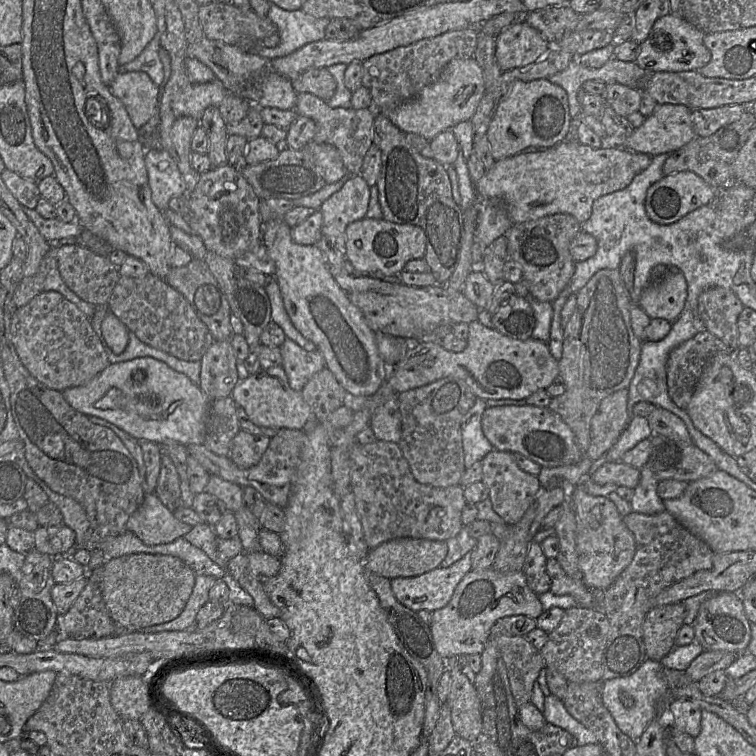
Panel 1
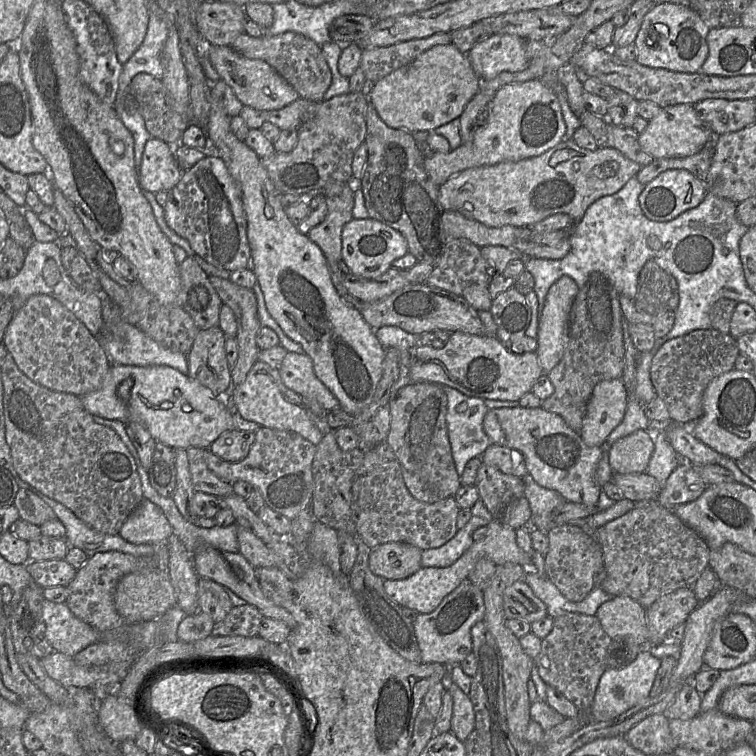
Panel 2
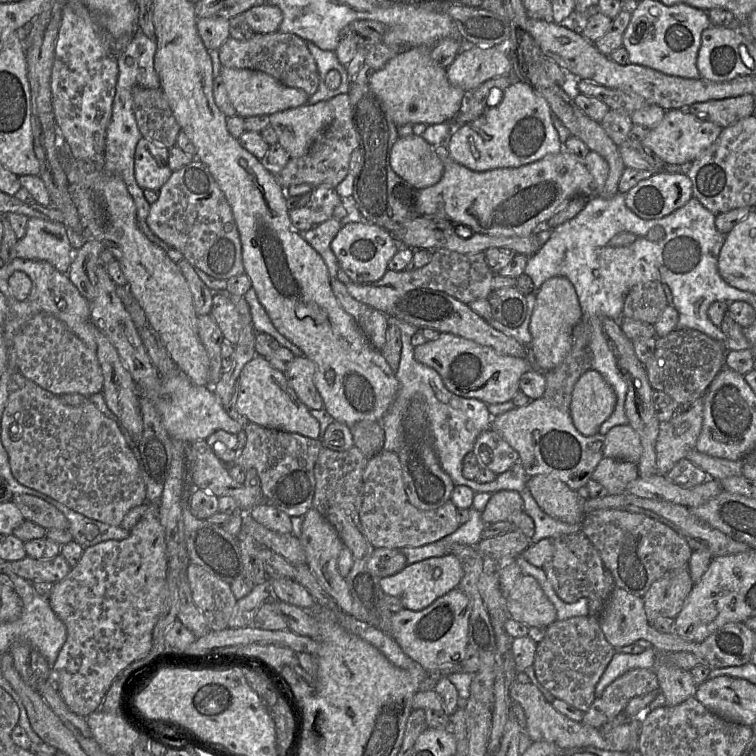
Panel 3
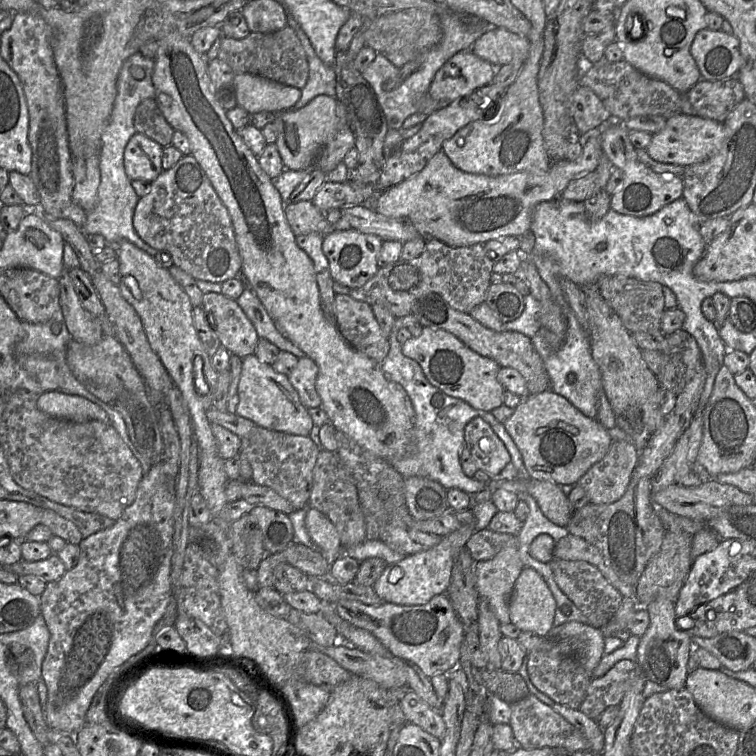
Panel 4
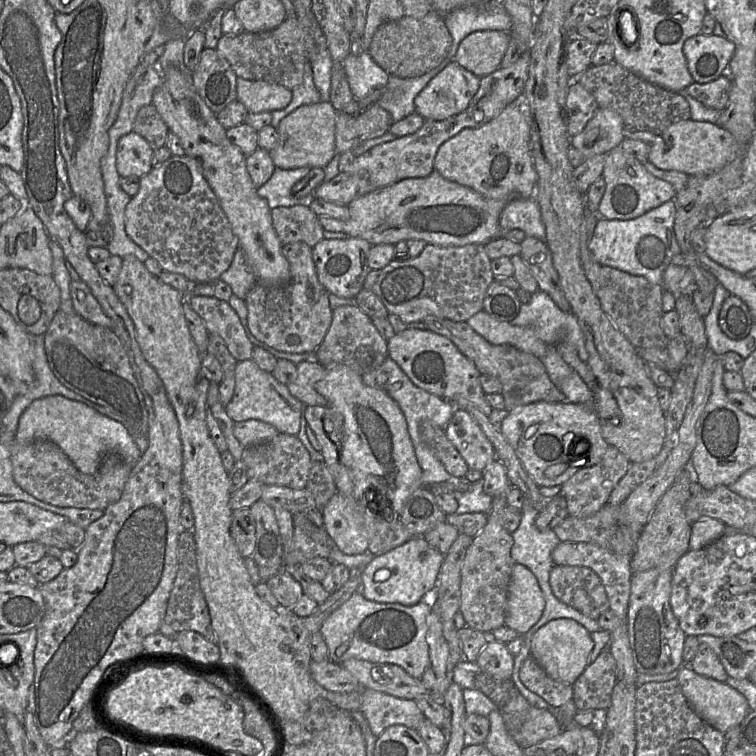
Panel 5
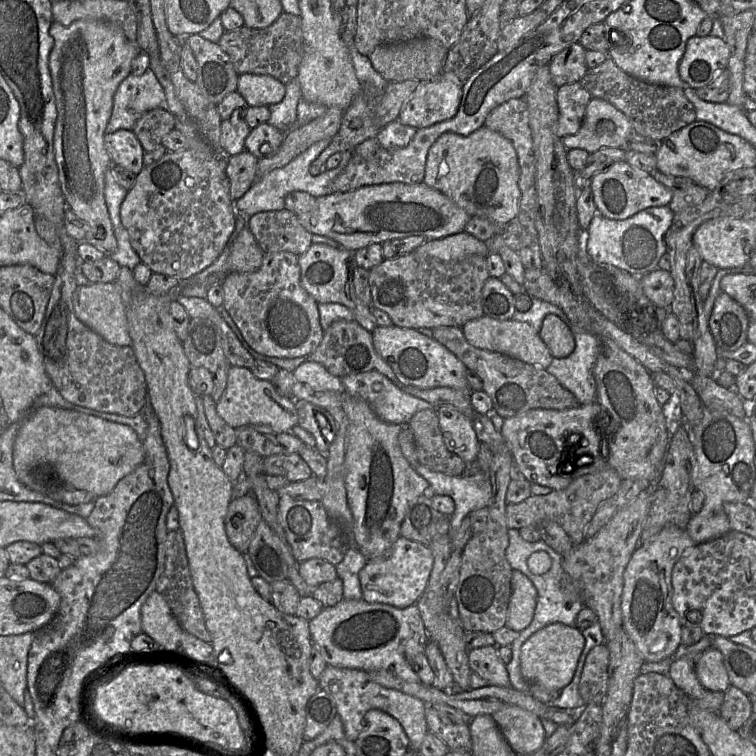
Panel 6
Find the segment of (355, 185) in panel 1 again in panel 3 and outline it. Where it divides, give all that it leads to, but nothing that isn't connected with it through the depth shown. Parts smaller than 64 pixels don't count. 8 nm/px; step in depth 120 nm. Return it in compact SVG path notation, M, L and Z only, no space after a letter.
M332 217L302 233L306 242L323 258L331 279L337 276L337 272L340 268L338 260L331 249L331 242L343 226L340 220Z

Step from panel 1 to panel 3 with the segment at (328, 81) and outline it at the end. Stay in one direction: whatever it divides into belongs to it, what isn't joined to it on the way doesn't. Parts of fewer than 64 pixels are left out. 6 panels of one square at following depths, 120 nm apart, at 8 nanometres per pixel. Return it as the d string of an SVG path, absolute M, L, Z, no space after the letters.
M255 33L245 41L230 37L219 48L219 60L222 67L265 72L288 87L304 90L308 96L313 95L319 86L316 61L306 41L293 33Z

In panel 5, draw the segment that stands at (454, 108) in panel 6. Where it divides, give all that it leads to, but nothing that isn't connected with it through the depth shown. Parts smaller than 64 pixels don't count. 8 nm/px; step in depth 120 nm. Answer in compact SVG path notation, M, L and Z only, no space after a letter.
M451 61L415 97L415 113L438 121L459 114L468 107L479 85L480 77Z

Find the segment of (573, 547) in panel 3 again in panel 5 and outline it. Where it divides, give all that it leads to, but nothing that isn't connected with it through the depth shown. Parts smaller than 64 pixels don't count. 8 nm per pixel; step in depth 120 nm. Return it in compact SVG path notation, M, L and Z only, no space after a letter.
M554 565L549 582L556 598L591 619L609 610L605 587L590 568Z

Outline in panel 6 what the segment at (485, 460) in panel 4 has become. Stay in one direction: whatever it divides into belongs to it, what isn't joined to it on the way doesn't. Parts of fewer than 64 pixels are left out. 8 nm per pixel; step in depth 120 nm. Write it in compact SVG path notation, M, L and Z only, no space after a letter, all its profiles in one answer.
M447 404L438 406L436 412L447 449L466 463L476 460L481 442L472 420L457 408Z

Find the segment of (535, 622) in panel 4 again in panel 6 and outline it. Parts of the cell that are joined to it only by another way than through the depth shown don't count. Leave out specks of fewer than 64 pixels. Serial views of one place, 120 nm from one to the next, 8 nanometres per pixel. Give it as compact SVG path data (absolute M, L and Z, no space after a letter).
M512 569L505 625L517 632L527 628L534 617L537 597L537 589L532 581L521 571Z

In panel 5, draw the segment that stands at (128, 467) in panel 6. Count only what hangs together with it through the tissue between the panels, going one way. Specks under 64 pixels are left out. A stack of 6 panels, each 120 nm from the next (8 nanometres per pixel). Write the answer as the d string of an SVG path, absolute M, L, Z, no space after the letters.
M62 395L36 399L21 415L15 441L30 443L36 440L49 440L55 443L75 467L87 475L96 473L108 454L116 454L130 466L134 466L141 457L139 448L120 422L102 415L80 401Z

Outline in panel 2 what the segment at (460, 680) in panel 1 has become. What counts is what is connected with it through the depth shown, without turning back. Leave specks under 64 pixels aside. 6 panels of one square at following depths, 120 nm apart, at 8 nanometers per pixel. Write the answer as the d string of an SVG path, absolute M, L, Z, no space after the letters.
M447 679L446 690L453 700L453 715L451 719L451 732L461 741L465 742L475 727L475 713L469 695L465 694L459 686Z

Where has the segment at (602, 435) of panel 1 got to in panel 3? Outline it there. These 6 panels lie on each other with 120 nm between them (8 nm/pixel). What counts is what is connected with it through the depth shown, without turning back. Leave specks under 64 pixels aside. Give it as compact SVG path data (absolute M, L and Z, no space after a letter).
M585 372L574 386L570 404L576 429L585 436L599 433L600 426L615 410L616 402L613 388L599 372Z

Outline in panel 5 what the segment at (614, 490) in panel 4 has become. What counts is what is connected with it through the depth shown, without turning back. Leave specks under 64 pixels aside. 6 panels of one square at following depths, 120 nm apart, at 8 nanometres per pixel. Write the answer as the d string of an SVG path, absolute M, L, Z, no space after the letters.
M609 445L600 462L576 472L561 486L559 493L559 496L564 497L566 500L569 516L588 517L604 507L608 503L615 486L626 474L630 464L631 462L622 452Z

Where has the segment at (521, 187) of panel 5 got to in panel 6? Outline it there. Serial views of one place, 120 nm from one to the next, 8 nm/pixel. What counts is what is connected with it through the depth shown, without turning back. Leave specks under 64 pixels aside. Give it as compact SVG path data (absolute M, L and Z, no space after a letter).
M482 126L467 136L443 133L428 151L423 183L450 198L469 216L484 217L494 221L496 225L506 226L519 212L521 192L518 180L518 158L513 144L500 133Z

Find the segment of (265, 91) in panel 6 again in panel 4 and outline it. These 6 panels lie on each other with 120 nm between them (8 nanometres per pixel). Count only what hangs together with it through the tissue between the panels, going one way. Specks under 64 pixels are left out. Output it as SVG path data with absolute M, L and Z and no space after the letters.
M250 73L234 77L237 105L250 115L259 112L280 113L294 106L301 89Z

